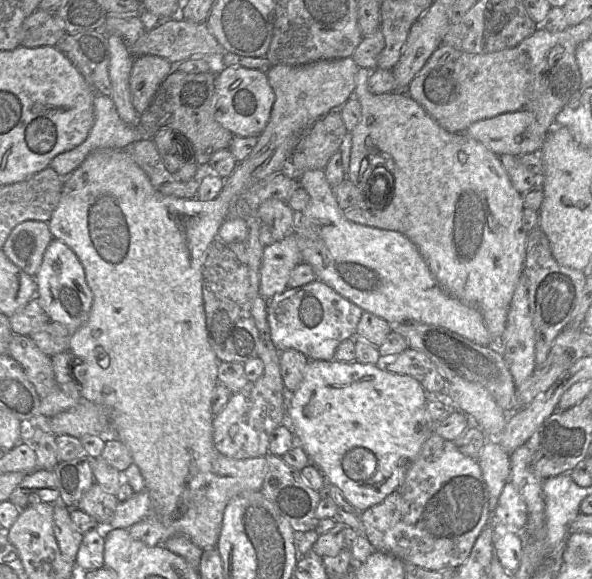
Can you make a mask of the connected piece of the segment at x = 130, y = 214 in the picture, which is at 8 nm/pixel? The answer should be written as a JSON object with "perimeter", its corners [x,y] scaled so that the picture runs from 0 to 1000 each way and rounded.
{"perimeter":[[[595,98],[541,104],[505,114],[465,112],[449,126],[453,142],[465,161],[454,209],[436,235],[436,245],[409,280],[402,282],[389,304],[378,309],[370,337],[355,347],[338,347],[333,342],[304,342],[284,339],[269,332],[253,314],[243,294],[215,266],[209,257],[167,257],[154,263],[144,276],[115,304],[108,306],[103,340],[81,387],[90,411],[110,420],[132,444],[144,468],[150,497],[157,506],[157,523],[147,554],[123,572],[115,606],[137,622],[135,630],[125,630],[123,653],[140,689],[176,699],[188,708],[198,758],[218,775],[226,800],[235,807],[245,831],[245,846],[250,848],[257,867],[257,888],[243,898],[225,905],[218,914],[223,929],[236,933],[250,943],[275,943],[289,927],[314,926],[326,940],[341,950],[365,946],[372,924],[378,879],[387,864],[400,853],[416,848],[441,846],[451,815],[448,788],[394,793],[372,782],[360,765],[358,687],[368,658],[370,622],[358,603],[348,570],[348,546],[341,509],[343,456],[346,437],[355,421],[368,413],[368,399],[385,375],[385,363],[392,349],[409,333],[419,330],[431,318],[470,297],[478,297],[490,278],[492,268],[508,240],[542,202],[561,188],[573,188],[598,166],[605,112]]]}

